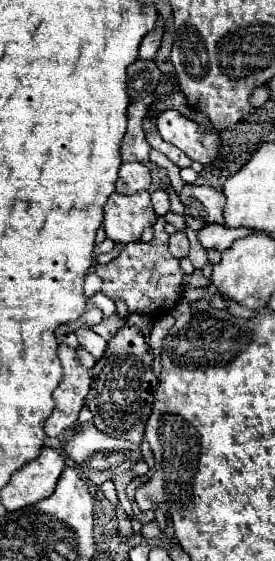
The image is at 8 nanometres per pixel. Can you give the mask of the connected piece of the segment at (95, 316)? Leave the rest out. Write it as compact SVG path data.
M89 301L89 303L87 303L87 309L85 309L85 315L83 315L83 319L81 319L79 323L85 325L85 327L93 327L93 325L101 323L101 319L103 319L101 311L99 311L99 309Z

